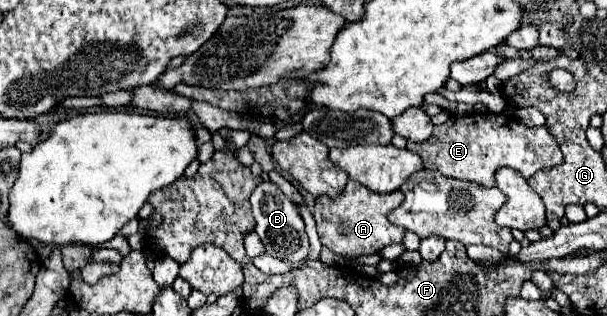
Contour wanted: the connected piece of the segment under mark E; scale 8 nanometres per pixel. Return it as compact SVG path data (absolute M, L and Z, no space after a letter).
M472 113L462 117L450 115L444 125L434 127L428 141L408 143L406 147L422 157L426 169L440 171L446 177L474 181L484 187L496 187L494 173L500 167L512 167L528 179L542 169L562 163L562 151L546 125L526 127L506 113Z

